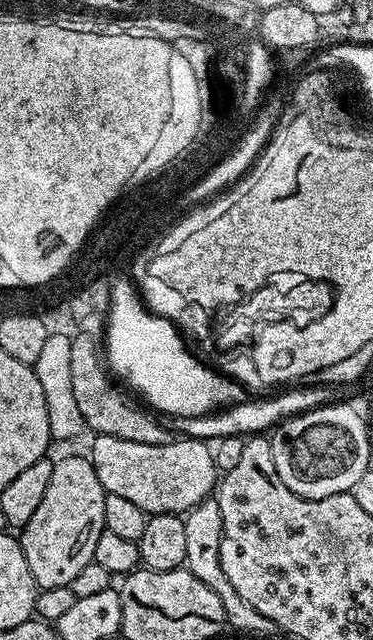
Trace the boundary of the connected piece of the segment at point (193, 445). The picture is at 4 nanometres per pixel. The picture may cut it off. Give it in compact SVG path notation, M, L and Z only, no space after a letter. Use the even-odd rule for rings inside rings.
M94 435L91 440L91 459L95 474L106 492L119 494L130 502L135 502L139 510L146 514L184 514L190 512L199 502L210 499L219 480L217 468L213 465L213 454L210 445L204 439L173 438L168 444L147 446L147 442L123 442L123 438Z

